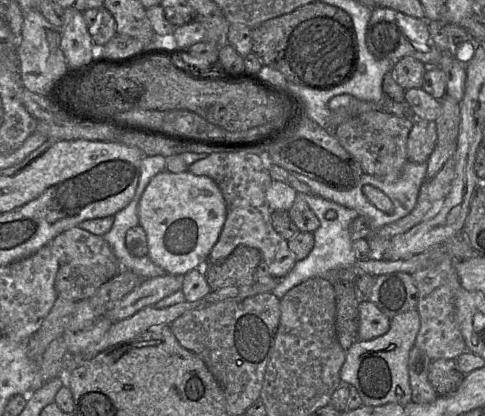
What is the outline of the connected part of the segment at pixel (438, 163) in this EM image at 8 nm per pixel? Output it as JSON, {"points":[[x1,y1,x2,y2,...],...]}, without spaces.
{"points":[[457,141,450,144,435,145,427,161,426,176,421,185,415,208,402,219,372,233,374,236,393,238,410,230,437,209,449,193,454,179,456,150]]}

